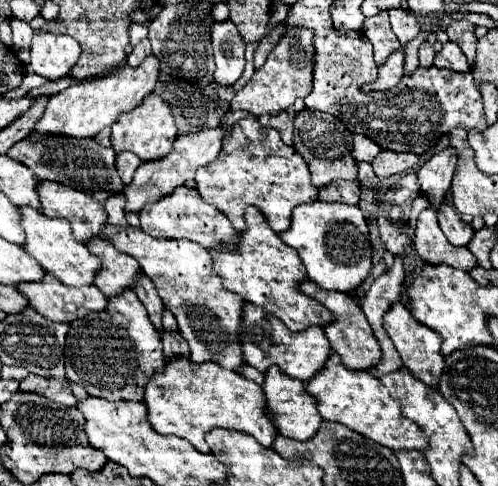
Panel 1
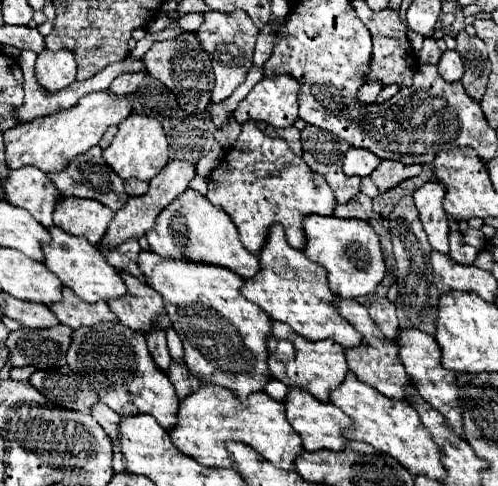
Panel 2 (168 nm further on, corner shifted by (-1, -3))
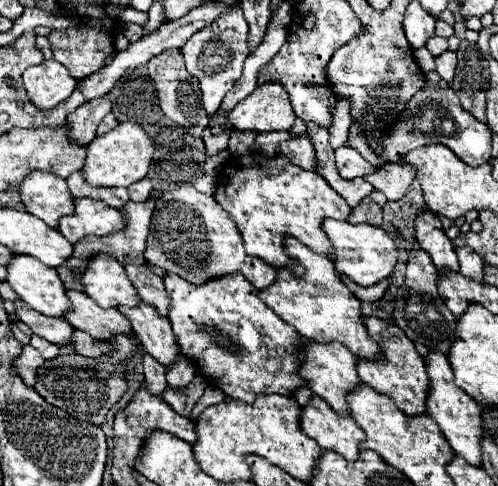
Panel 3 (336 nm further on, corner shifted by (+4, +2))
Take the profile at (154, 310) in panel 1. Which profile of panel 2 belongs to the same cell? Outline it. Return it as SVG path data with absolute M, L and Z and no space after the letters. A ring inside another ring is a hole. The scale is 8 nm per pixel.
M155 329L149 337L147 337L147 347L149 347L149 353L153 355L153 361L157 363L157 367L167 373L169 371L169 363L171 363L171 355L169 355L169 349L167 349L167 341L165 341L165 333Z

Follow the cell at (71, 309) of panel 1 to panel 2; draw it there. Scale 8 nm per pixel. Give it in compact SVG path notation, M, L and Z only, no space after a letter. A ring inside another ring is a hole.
M63 287L63 301L61 303L53 303L51 311L59 319L59 323L69 325L71 329L91 327L91 325L103 323L103 321L117 323L117 317L113 315L113 311L109 309L109 305L105 301L89 305L67 287Z

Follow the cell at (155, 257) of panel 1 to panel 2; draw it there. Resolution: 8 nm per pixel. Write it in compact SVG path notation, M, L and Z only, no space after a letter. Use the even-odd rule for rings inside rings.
M141 251L139 267L145 273L149 285L153 285L153 289L163 297L165 311L173 323L173 329L183 341L185 363L191 375L195 375L201 383L213 383L229 389L243 403L251 393L265 391L267 381L273 379L267 367L267 357L269 357L267 339L271 335L271 317L261 307L257 307L255 303L247 301L241 295L243 279L239 275L235 275L225 267L207 267L203 263L181 263L181 259L175 261L161 259L159 255L153 255L153 251Z

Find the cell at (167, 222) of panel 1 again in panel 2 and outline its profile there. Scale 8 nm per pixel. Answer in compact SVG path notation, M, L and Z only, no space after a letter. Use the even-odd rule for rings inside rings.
M191 187L183 191L173 203L169 203L157 217L153 231L147 235L147 243L153 253L165 257L165 259L187 259L193 263L207 263L225 267L243 279L251 279L261 269L257 255L245 251L241 247L237 227L229 219L229 215L221 209L209 203L209 199Z

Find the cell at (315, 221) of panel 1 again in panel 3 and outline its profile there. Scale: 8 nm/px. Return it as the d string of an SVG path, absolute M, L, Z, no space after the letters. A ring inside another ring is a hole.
M326 218L322 222L322 230L326 232L328 240L334 246L334 268L338 274L350 278L358 286L372 286L390 276L398 252L392 238L378 226L364 226L364 224L350 224Z

